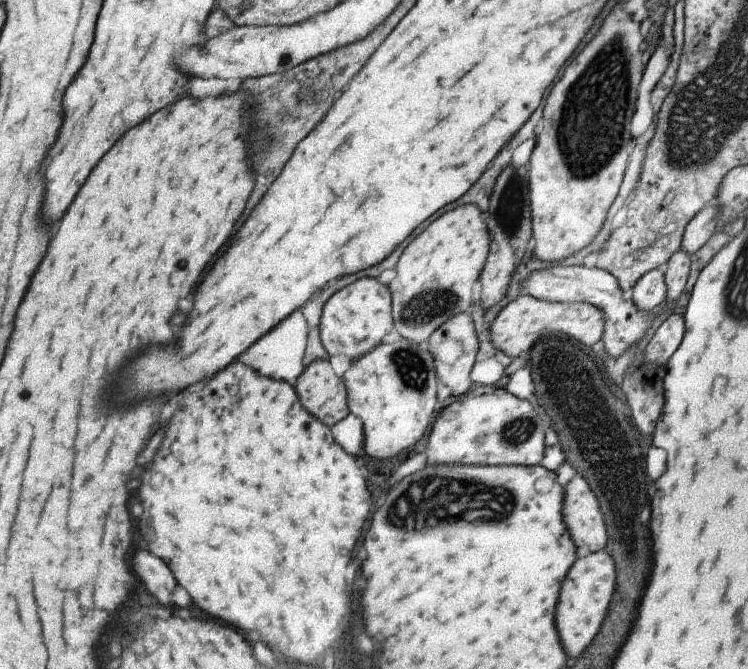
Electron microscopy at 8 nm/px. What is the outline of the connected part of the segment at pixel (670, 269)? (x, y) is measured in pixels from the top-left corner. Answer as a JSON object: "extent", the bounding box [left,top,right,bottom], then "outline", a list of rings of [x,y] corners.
{"extent":[664,251,691,306],"outline":[[[684,251],[675,252],[664,265],[664,280],[667,286],[667,295],[665,302],[670,306],[682,296],[686,282],[688,282],[688,274],[690,272],[691,254]]]}

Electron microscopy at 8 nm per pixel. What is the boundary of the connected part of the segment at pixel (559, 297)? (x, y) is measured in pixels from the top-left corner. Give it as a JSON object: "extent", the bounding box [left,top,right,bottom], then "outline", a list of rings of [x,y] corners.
{"extent":[520,264,657,358],"outline":[[[554,264],[544,267],[542,270],[533,270],[524,277],[520,283],[521,292],[530,295],[541,301],[551,303],[590,303],[600,307],[605,314],[605,329],[603,332],[604,346],[610,357],[616,358],[624,353],[626,348],[638,342],[651,326],[652,320],[657,317],[657,310],[644,312],[640,310],[632,300],[624,300],[621,286],[617,283],[616,277],[607,270],[593,267],[587,268],[582,265]]]}

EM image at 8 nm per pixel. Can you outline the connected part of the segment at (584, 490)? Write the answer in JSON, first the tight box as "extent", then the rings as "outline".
{"extent":[562,475,608,553],"outline":[[[580,475],[570,477],[570,481],[563,488],[565,489],[565,506],[562,507],[562,516],[576,548],[584,553],[602,551],[608,542],[608,533],[597,496],[592,494],[590,485]]]}

